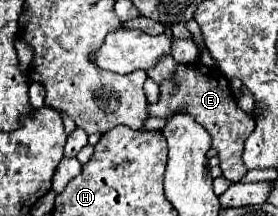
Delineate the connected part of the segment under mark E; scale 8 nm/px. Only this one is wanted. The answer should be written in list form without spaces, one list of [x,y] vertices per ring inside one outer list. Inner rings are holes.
[[[199,62],[179,64],[175,80],[171,84],[161,84],[159,104],[149,104],[149,116],[167,118],[175,110],[191,114],[195,118],[195,122],[199,122],[209,132],[209,136],[213,138],[213,148],[219,152],[219,158],[221,158],[223,176],[229,182],[239,182],[247,174],[241,154],[243,154],[243,144],[245,144],[247,136],[255,128],[255,120],[251,118],[251,114],[243,112],[237,106],[237,102],[233,100],[229,80],[223,76],[223,72],[215,66],[209,68]],[[175,84],[179,84],[179,86],[175,86]]]

